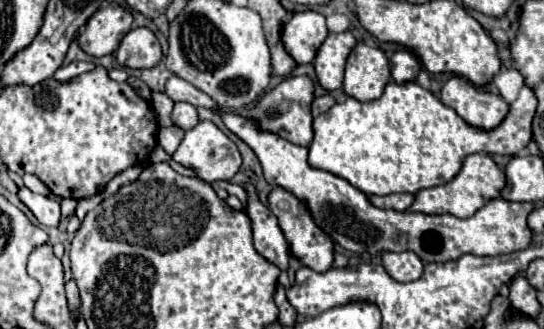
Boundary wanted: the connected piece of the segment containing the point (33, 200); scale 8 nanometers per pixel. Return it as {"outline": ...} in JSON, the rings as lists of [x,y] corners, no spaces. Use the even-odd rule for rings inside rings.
{"outline":[[[27,187],[19,189],[17,195],[33,211],[33,215],[39,219],[41,225],[47,225],[47,227],[57,227],[59,225],[61,207],[59,207],[57,199],[51,199],[51,197],[45,197],[45,195],[37,195],[37,193],[29,191]]]}

